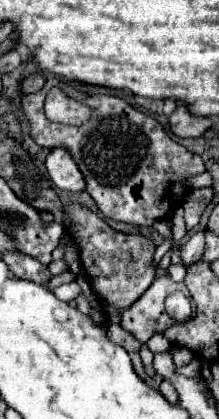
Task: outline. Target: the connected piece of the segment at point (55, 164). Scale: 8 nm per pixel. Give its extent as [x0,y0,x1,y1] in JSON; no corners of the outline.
[46,149,86,191]

